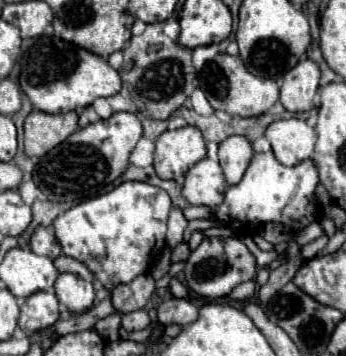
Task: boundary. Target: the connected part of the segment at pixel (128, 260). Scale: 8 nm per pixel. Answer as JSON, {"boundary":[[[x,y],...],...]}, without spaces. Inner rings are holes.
{"boundary":[[[123,182],[111,192],[59,214],[53,226],[63,254],[83,262],[107,290],[113,290],[149,272],[165,246],[169,210],[171,200],[161,188],[147,182]]]}

